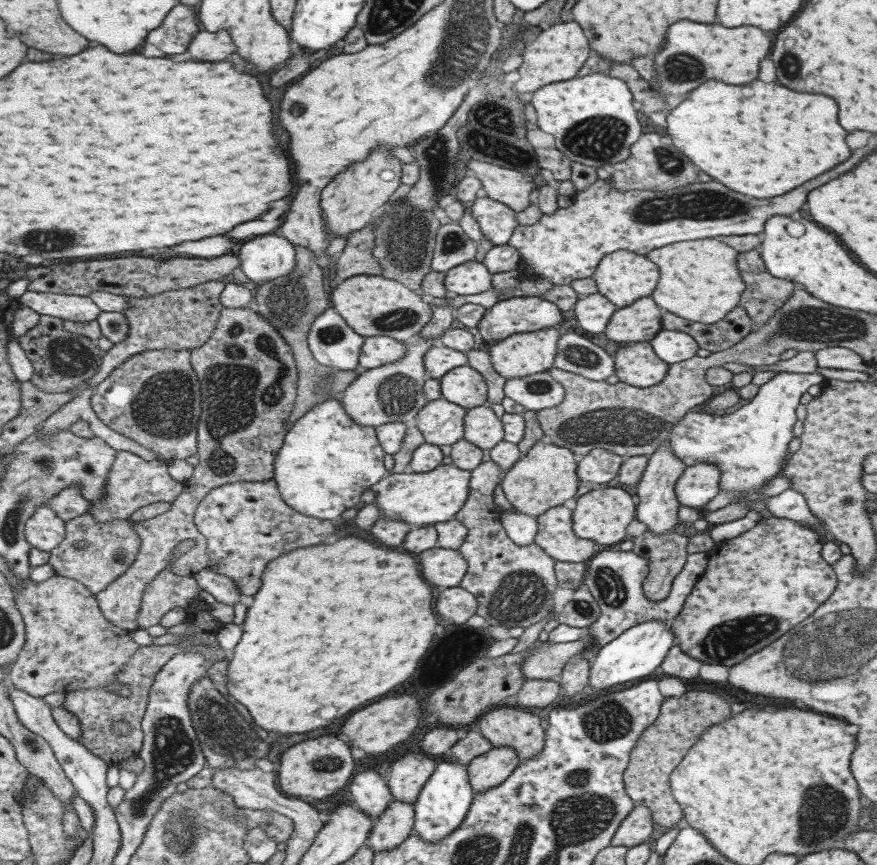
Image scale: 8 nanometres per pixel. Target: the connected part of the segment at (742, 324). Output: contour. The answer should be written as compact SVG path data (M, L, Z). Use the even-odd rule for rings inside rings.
M737 304L720 321L713 324L686 321L666 310L660 309L660 328L688 334L698 348L719 352L733 346L754 327L745 309Z

